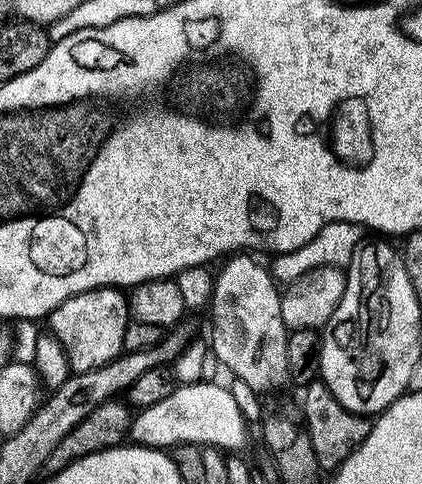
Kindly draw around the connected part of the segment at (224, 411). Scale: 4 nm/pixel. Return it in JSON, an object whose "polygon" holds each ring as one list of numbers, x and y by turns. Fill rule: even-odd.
{"polygon":[[179,384,161,402,140,408,131,422,130,439,144,448,170,450,176,444,197,444,235,454,247,444,249,421,237,410,230,387,219,384],[135,439,135,440,134,440],[228,448,228,449,227,449]]}

